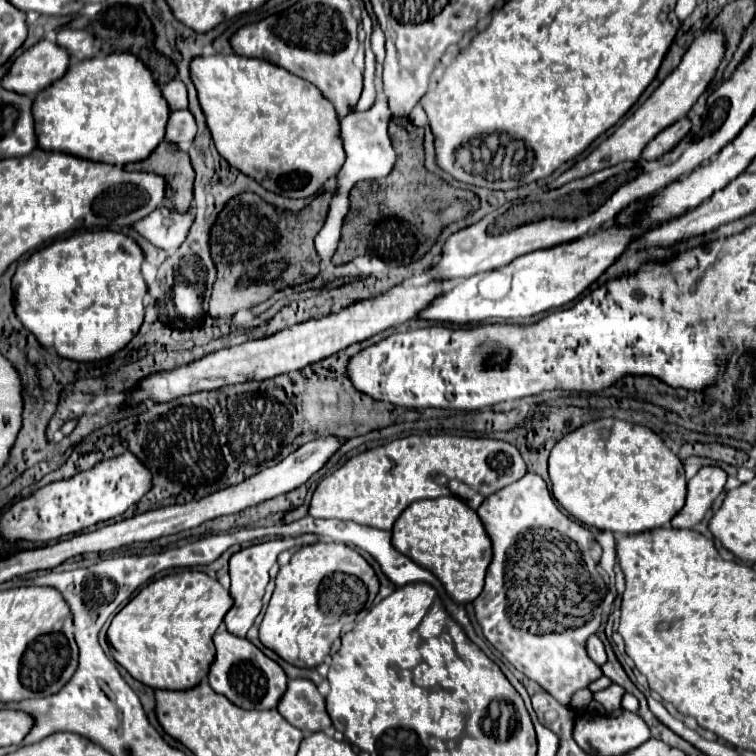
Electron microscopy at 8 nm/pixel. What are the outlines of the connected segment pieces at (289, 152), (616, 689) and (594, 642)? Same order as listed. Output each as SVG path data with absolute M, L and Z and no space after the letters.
M213 54L213 56L197 56L191 60L191 80L197 88L197 98L205 114L207 128L213 136L217 152L237 170L245 172L269 192L287 196L287 198L305 198L323 186L325 180L333 178L343 162L345 150L339 138L339 118L329 100L321 96L321 92L283 70L281 66L273 66L259 58L245 58L237 54Z
M612 683L609 687L605 688L605 690L595 692L593 698L595 698L597 702L601 702L605 708L613 710L613 708L619 708L623 694L625 694L625 690L618 684Z
M591 636L589 638L589 642L587 642L587 654L599 666L603 666L607 662L607 654L605 648L603 648L603 642L597 636Z

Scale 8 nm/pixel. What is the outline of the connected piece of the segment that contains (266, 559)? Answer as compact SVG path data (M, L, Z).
M299 536L299 538L277 538L277 540L269 540L269 542L263 542L263 544L255 544L255 546L249 546L249 548L243 548L239 550L237 554L231 556L229 560L229 576L231 576L231 598L233 598L233 606L231 606L231 612L227 614L227 620L225 626L231 634L235 636L245 636L247 630L253 626L257 614L261 612L261 598L265 594L265 588L267 588L267 582L269 582L269 568L275 564L277 556L283 552L283 550L291 550L293 546L295 548L301 548L301 546L307 546L311 544L309 542L311 536Z

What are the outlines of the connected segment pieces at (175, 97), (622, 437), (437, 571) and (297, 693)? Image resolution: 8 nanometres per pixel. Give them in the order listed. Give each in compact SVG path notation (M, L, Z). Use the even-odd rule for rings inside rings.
M175 78L169 84L165 84L161 88L161 94L163 94L163 98L165 98L165 102L167 102L167 106L171 110L187 108L187 90L185 90L185 86L183 86L181 80Z
M615 418L589 422L561 438L549 456L549 476L555 500L571 516L587 526L621 534L637 534L669 524L671 518L683 508L687 492L683 462L665 446L665 442L648 427ZM601 430L607 430L609 436L603 438Z
M447 496L413 502L397 518L391 544L403 556L433 572L455 602L473 602L481 594L483 578L493 556L491 540L485 534L477 512L459 498Z
M289 680L287 692L277 708L279 714L303 734L313 734L331 726L325 698L317 692L317 686L311 680Z

